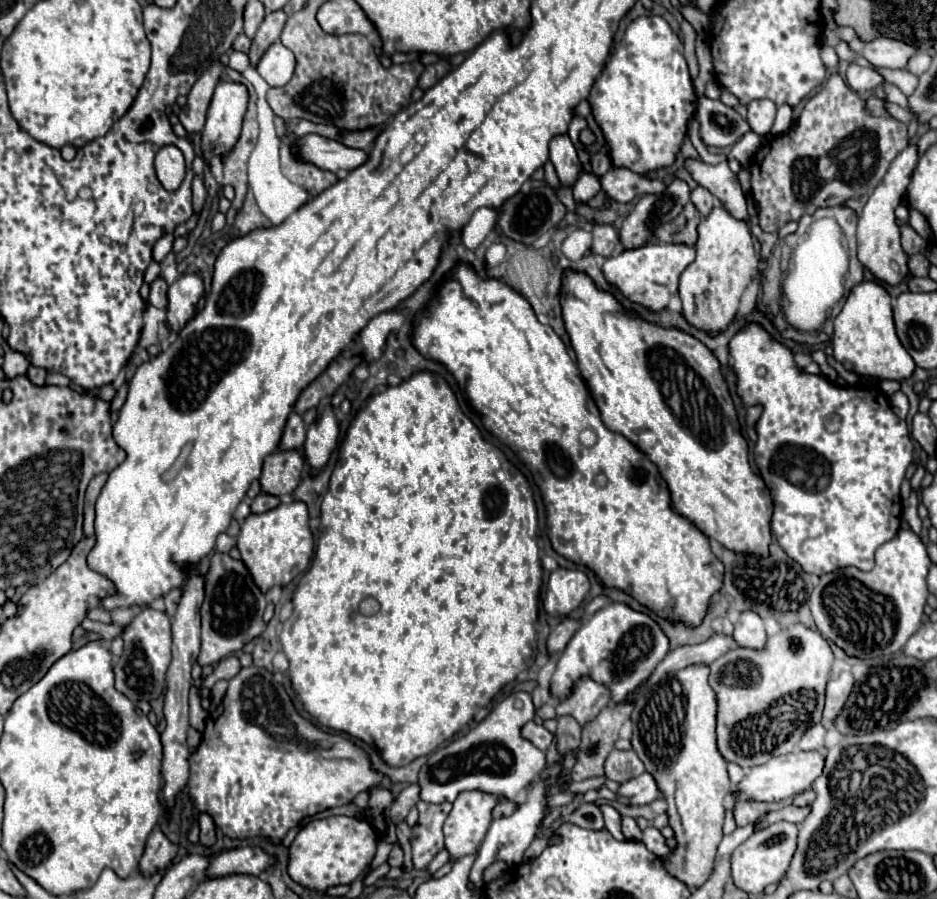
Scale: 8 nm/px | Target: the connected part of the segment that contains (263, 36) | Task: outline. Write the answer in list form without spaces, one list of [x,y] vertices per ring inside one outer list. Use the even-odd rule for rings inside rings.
[[[276,10],[276,12],[268,12],[266,14],[264,22],[260,24],[260,28],[258,28],[258,32],[256,32],[254,40],[252,40],[252,48],[248,52],[248,58],[250,58],[250,66],[252,68],[256,68],[258,60],[266,52],[266,48],[280,38],[280,32],[282,32],[282,28],[286,24],[286,18],[288,16],[282,10]]]

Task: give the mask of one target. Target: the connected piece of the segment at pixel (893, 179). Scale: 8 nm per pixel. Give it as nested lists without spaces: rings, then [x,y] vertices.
[[[906,146],[896,160],[892,162],[888,174],[884,176],[882,184],[874,190],[874,194],[870,196],[868,204],[864,206],[864,212],[858,220],[858,260],[862,262],[862,266],[866,270],[872,272],[872,276],[878,282],[884,282],[888,286],[898,286],[900,282],[906,280],[908,276],[908,264],[906,264],[906,254],[900,246],[900,228],[896,224],[896,216],[894,216],[894,208],[900,204],[900,196],[906,192],[906,186],[910,182],[910,176],[914,172],[918,164],[918,154],[916,154],[916,146]]]

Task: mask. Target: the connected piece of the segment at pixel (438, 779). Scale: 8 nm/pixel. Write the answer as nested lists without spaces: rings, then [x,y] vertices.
[[[514,692],[508,696],[466,736],[452,740],[448,746],[428,756],[428,762],[422,766],[418,776],[422,788],[420,798],[432,804],[454,802],[462,790],[482,790],[494,796],[516,798],[528,788],[528,784],[538,780],[546,768],[544,752],[520,736],[520,728],[532,718],[534,706],[530,694]]]

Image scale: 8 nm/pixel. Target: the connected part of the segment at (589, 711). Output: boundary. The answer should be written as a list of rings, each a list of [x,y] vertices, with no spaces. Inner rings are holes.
[[[582,678],[576,684],[576,690],[572,696],[556,706],[558,716],[574,716],[580,726],[586,726],[592,722],[600,710],[604,710],[610,702],[610,694],[604,686],[590,678]]]

